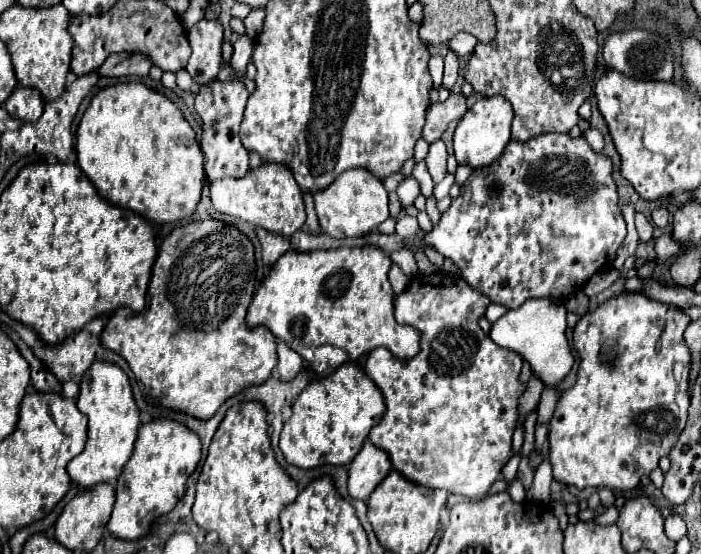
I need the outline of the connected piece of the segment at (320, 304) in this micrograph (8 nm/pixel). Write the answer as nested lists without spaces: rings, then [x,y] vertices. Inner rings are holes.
[[[366,245],[366,247],[354,247],[354,249],[328,249],[328,251],[308,251],[308,253],[300,253],[300,251],[286,251],[276,265],[272,267],[270,275],[264,279],[264,283],[260,285],[260,289],[254,295],[254,301],[248,307],[248,315],[246,321],[250,327],[254,325],[264,325],[268,327],[276,337],[280,337],[282,341],[286,341],[294,351],[298,351],[302,355],[302,359],[310,365],[310,369],[314,369],[318,375],[330,375],[334,369],[338,369],[342,363],[346,361],[356,361],[360,355],[376,349],[376,347],[386,347],[390,353],[394,353],[398,359],[410,359],[416,357],[416,353],[420,351],[420,331],[410,327],[410,325],[398,325],[394,319],[394,291],[392,285],[388,281],[388,271],[392,267],[392,259],[388,253],[384,253],[380,247],[374,245]]]

